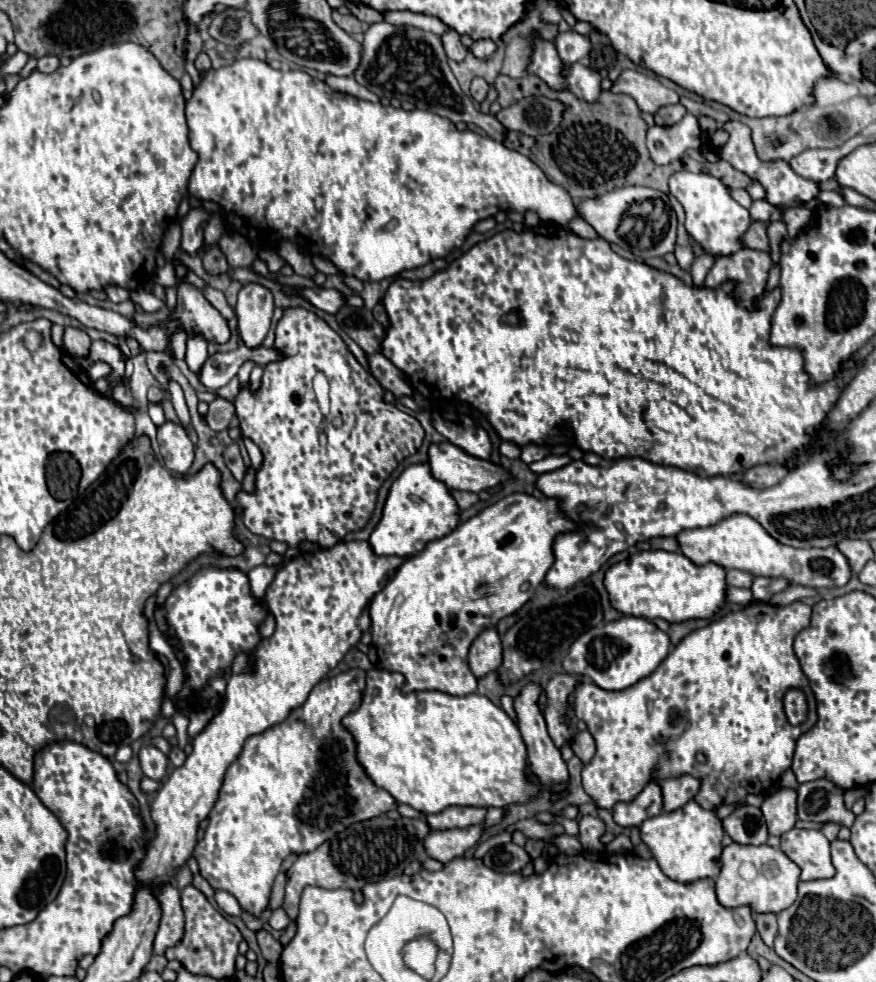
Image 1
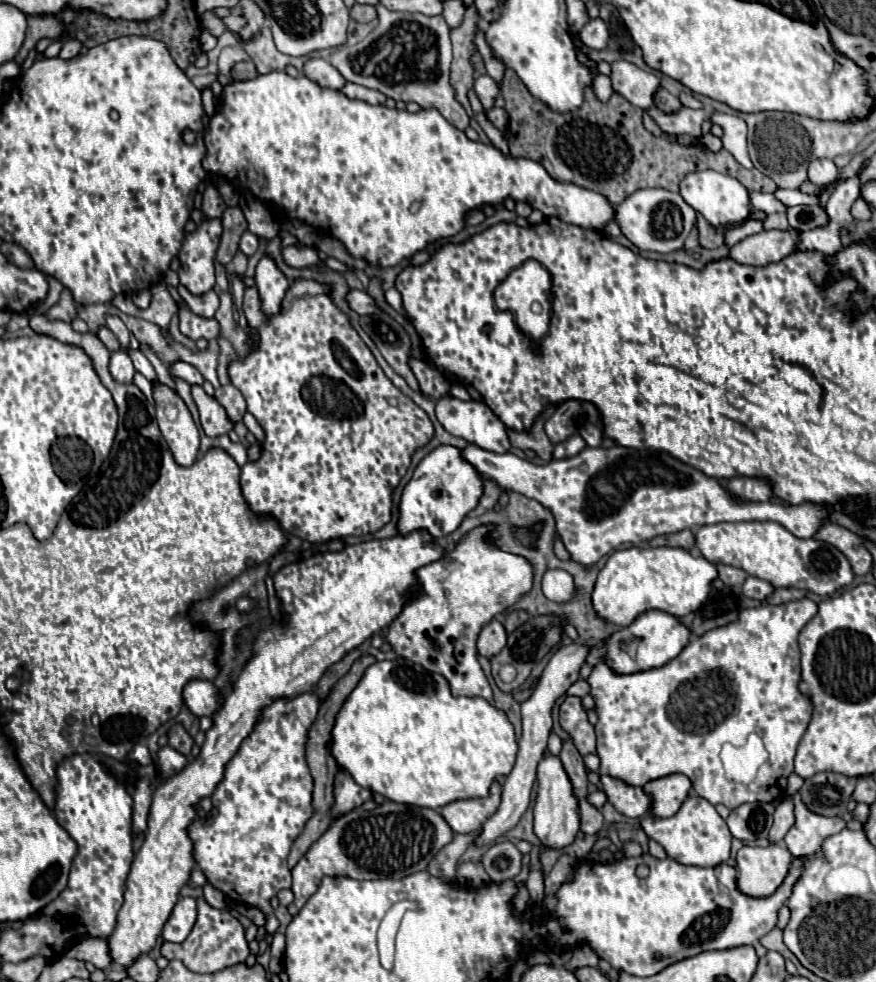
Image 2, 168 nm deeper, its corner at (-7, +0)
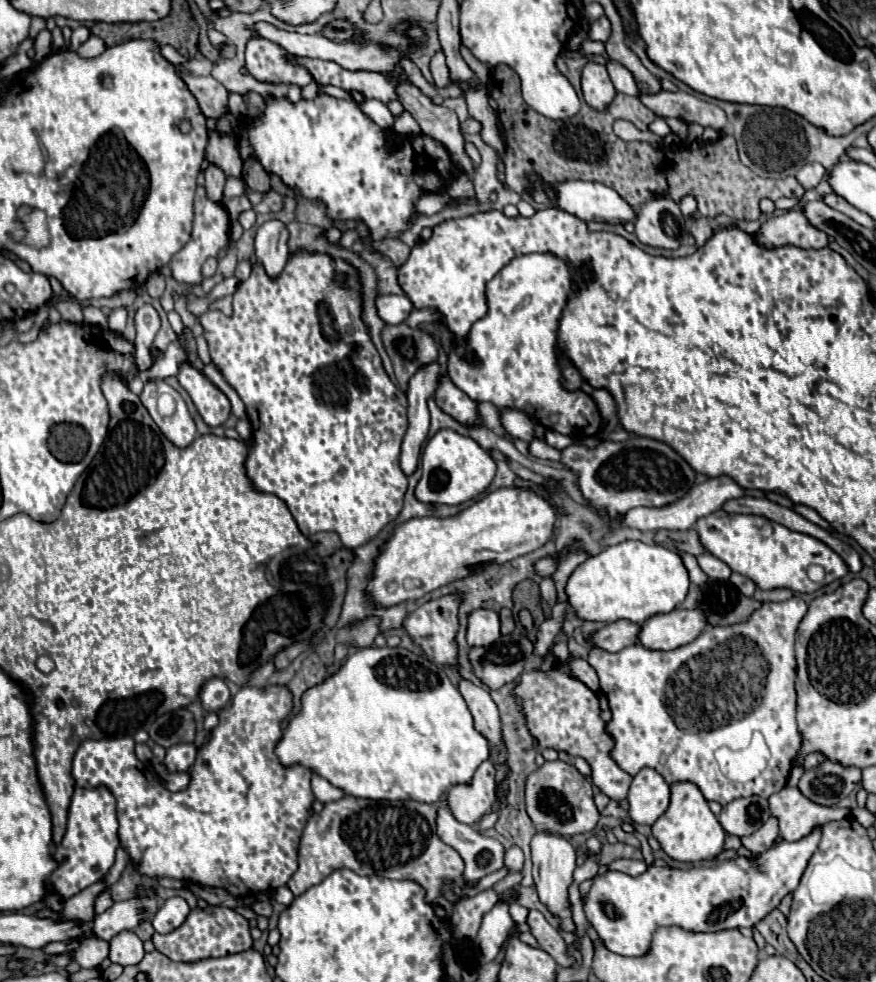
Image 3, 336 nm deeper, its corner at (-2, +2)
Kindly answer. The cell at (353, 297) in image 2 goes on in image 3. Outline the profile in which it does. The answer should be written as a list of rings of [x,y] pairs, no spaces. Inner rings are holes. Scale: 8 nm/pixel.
[[[380,295],[376,301],[380,317],[388,325],[400,325],[408,319],[410,311],[414,309],[412,301],[406,295]]]

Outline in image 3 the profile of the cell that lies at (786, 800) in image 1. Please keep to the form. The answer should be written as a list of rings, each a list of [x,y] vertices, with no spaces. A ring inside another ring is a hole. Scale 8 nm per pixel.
[[[770,817],[756,833],[742,837],[742,845],[752,851],[752,853],[762,853],[766,849],[770,849],[774,845],[774,841],[778,839],[778,821],[774,817]]]

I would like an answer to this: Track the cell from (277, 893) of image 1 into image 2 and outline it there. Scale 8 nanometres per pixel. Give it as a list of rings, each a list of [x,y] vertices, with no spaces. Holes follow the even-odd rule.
[[[363,655],[363,657],[351,667],[351,671],[349,671],[343,679],[339,679],[339,683],[335,685],[333,693],[331,693],[331,695],[325,699],[325,703],[321,705],[319,717],[317,717],[315,725],[311,727],[309,741],[307,741],[307,763],[309,763],[311,775],[313,775],[313,779],[315,779],[315,791],[313,791],[315,815],[311,817],[311,821],[309,821],[307,827],[305,827],[305,831],[297,837],[295,845],[291,847],[291,853],[289,853],[289,869],[293,869],[293,867],[297,865],[297,861],[307,853],[307,849],[313,845],[313,841],[317,841],[317,839],[327,831],[327,827],[329,827],[329,811],[331,811],[331,805],[333,805],[333,777],[335,777],[335,771],[337,771],[337,761],[335,761],[335,757],[331,755],[331,729],[333,729],[333,725],[335,725],[335,717],[337,717],[337,713],[341,711],[343,703],[347,701],[347,697],[351,695],[351,691],[357,687],[357,683],[359,683],[359,679],[363,677],[365,669],[367,669],[369,665],[373,665],[373,663],[375,663],[373,657]]]

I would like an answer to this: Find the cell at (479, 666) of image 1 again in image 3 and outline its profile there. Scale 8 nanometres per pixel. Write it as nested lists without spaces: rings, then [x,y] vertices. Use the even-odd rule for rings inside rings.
[[[476,609],[468,615],[466,641],[470,647],[488,647],[500,637],[500,619],[492,609]]]

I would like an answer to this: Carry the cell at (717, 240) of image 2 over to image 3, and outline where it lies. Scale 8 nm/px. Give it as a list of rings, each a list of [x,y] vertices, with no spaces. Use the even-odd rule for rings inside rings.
[[[586,57],[556,59],[558,71],[572,83],[581,100],[580,113],[564,121],[548,119],[544,115],[538,115],[534,109],[530,109],[520,95],[520,77],[514,73],[514,69],[510,69],[508,65],[494,67],[492,79],[488,81],[488,93],[498,103],[498,119],[506,143],[504,175],[506,175],[506,185],[512,191],[520,195],[534,193],[528,175],[536,173],[548,185],[568,181],[568,179],[602,183],[618,191],[618,195],[622,195],[622,199],[626,199],[632,207],[646,203],[652,195],[664,195],[668,199],[680,201],[680,197],[692,193],[698,201],[700,215],[714,217],[718,213],[726,213],[734,221],[758,219],[760,217],[758,201],[762,197],[770,197],[772,201],[776,201],[780,197],[800,199],[804,195],[804,187],[794,177],[762,179],[754,175],[740,161],[732,135],[722,135],[718,141],[706,143],[700,149],[664,147],[656,151],[652,145],[642,141],[634,141],[634,143],[622,141],[612,131],[612,123],[616,119],[632,121],[640,131],[644,131],[654,121],[656,115],[646,105],[642,105],[638,97],[630,97],[624,93],[616,95],[608,111],[594,111],[590,105],[586,105],[581,89],[584,59]]]

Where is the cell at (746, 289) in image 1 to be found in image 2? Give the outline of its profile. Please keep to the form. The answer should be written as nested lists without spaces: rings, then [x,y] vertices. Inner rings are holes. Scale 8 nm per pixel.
[[[761,231],[757,235],[751,235],[739,245],[731,247],[729,259],[743,263],[743,265],[753,265],[753,267],[765,267],[769,263],[779,263],[787,255],[793,253],[797,241],[797,231]]]

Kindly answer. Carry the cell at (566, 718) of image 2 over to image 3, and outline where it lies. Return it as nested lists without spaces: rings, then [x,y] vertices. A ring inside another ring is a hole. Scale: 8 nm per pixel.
[[[558,663],[550,671],[528,671],[522,673],[512,695],[520,699],[522,713],[526,717],[526,727],[530,735],[538,741],[538,749],[552,747],[556,751],[566,751],[568,755],[578,755],[592,767],[594,785],[614,801],[626,799],[632,777],[618,767],[612,759],[614,739],[606,731],[606,723],[600,717],[600,701],[594,691],[590,691],[580,679],[570,675],[570,669]]]

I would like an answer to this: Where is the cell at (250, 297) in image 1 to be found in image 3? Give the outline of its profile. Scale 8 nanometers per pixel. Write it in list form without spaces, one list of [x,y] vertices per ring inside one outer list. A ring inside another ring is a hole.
[[[270,219],[262,223],[256,233],[254,247],[256,247],[258,261],[266,267],[266,273],[270,277],[280,275],[290,257],[288,227],[278,219]]]

